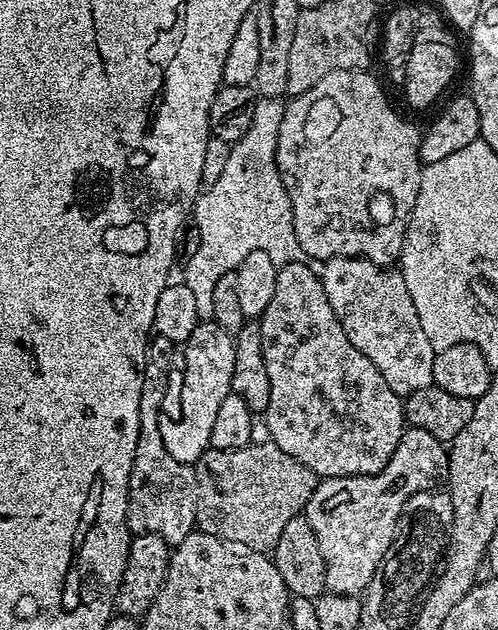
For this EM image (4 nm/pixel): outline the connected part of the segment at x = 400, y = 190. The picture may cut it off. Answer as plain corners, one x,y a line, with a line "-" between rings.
367,70
359,71
335,71
326,73
318,85
306,89
306,93
295,96
284,109
282,125
278,133
278,145
276,146
276,164
278,173
282,177
282,185
290,197
290,209
292,210
292,225
294,237
298,241
301,252
309,260
320,259
327,261
334,257
350,257
351,259
368,259
379,267
391,268
399,260
400,250
404,247
404,231
408,227
408,218
414,209
414,201
418,197
420,188
420,136
419,130
415,131
394,108
388,104
380,83
372,75
367,75

